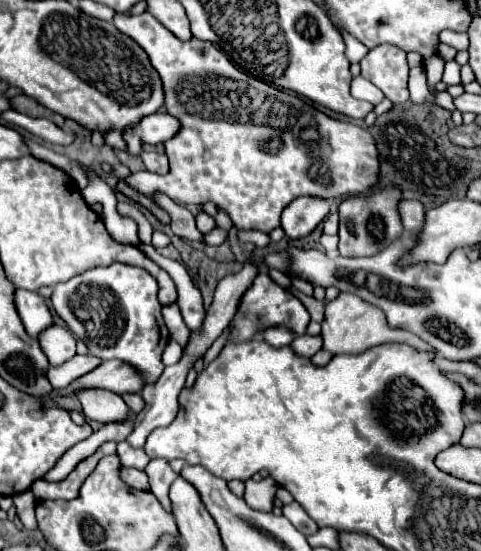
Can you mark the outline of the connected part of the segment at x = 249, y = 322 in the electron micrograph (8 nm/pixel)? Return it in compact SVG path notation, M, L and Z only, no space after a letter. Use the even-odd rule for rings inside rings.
M266 272L258 274L252 288L248 288L248 292L242 296L242 302L240 302L240 308L238 308L238 314L232 322L232 328L234 328L234 336L230 340L234 342L240 342L240 340L250 340L254 338L262 328L268 328L268 326L288 326L290 330L294 330L298 336L306 332L306 326L310 322L310 314L308 310L304 308L304 304L286 288L278 286Z

